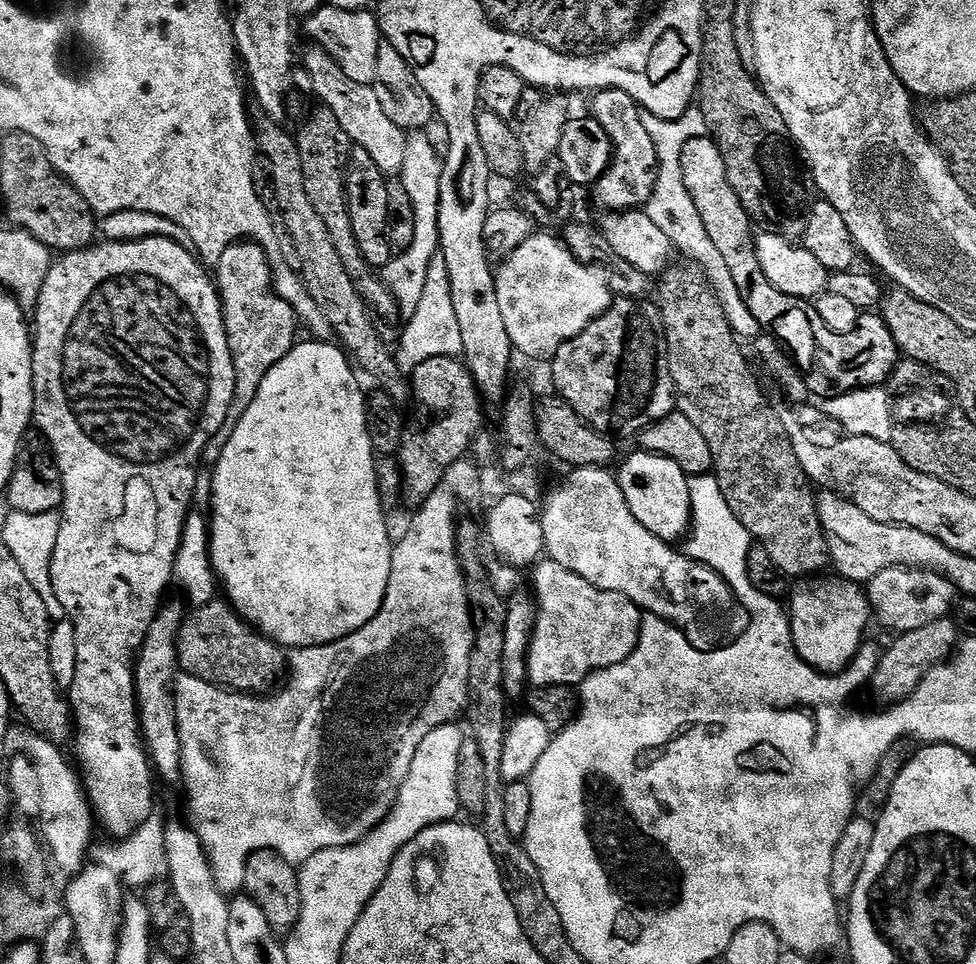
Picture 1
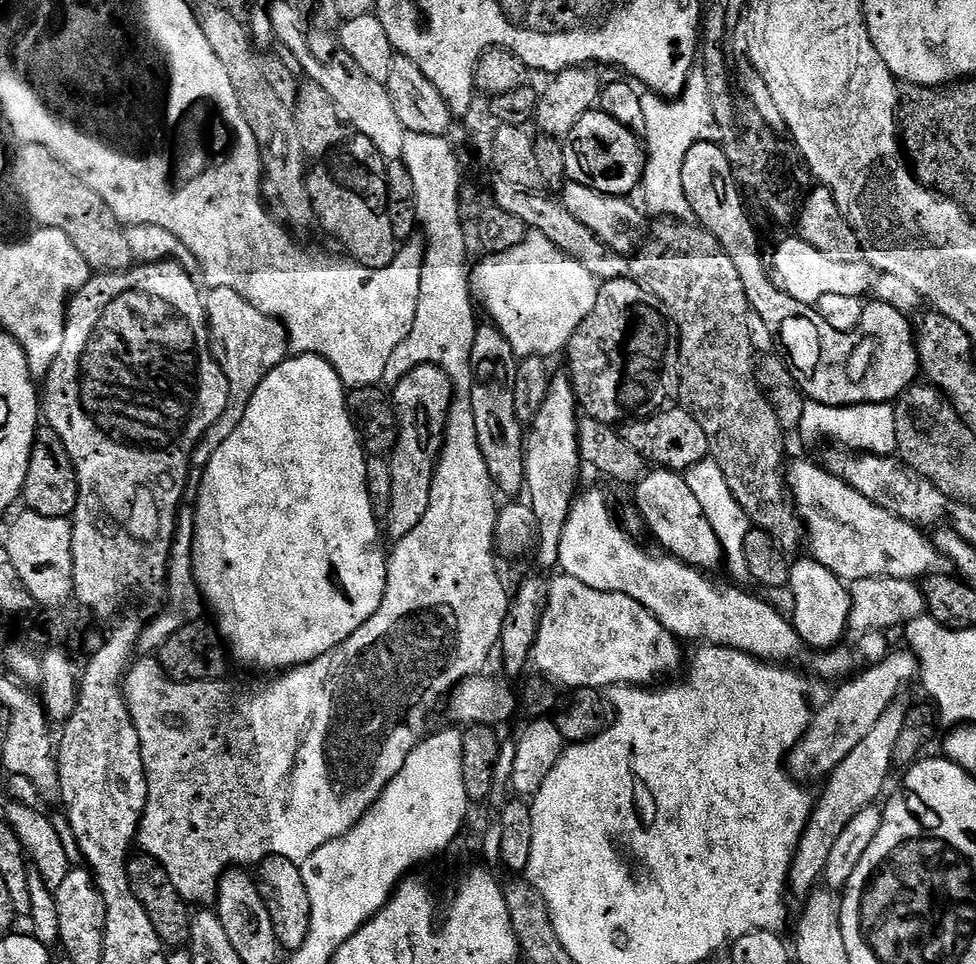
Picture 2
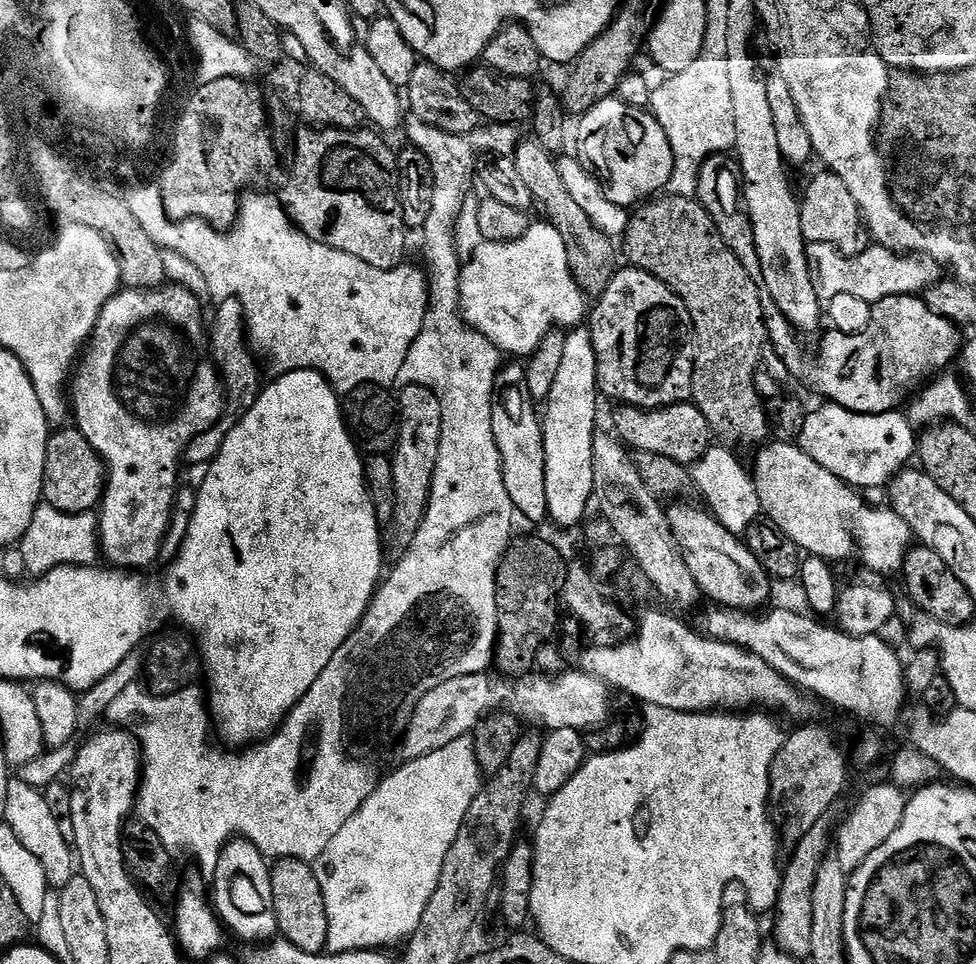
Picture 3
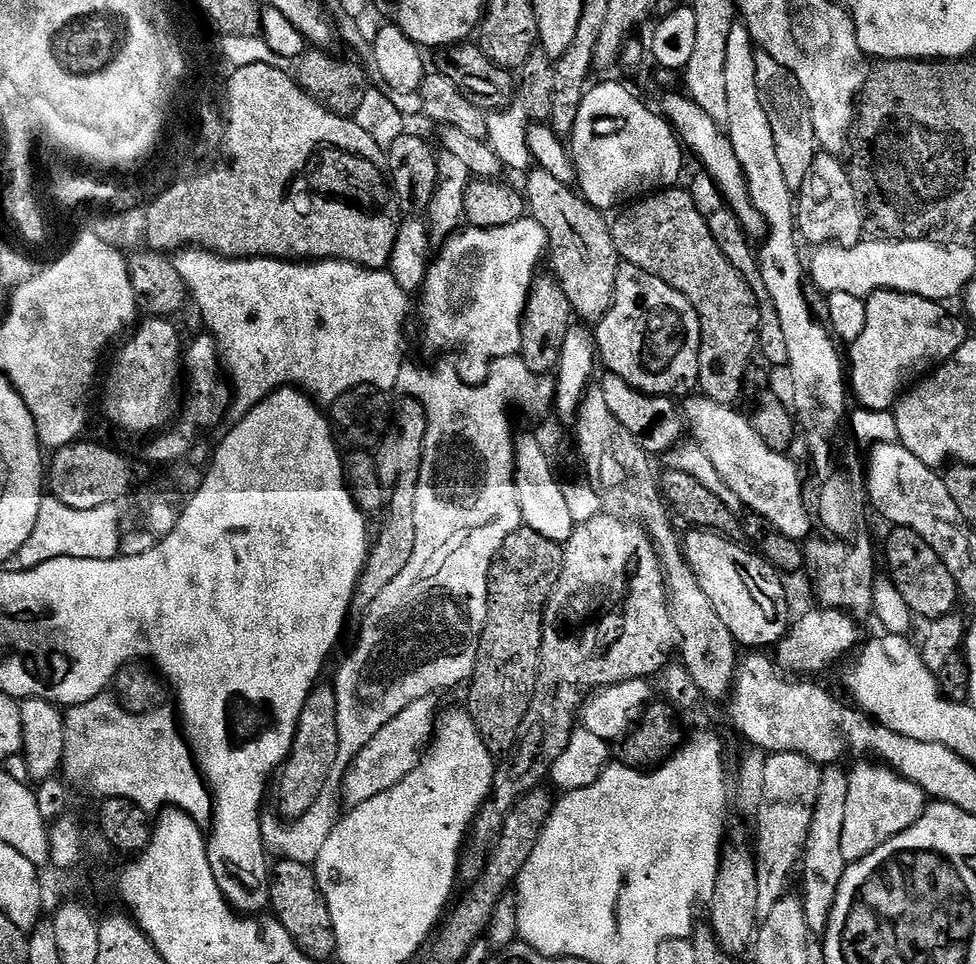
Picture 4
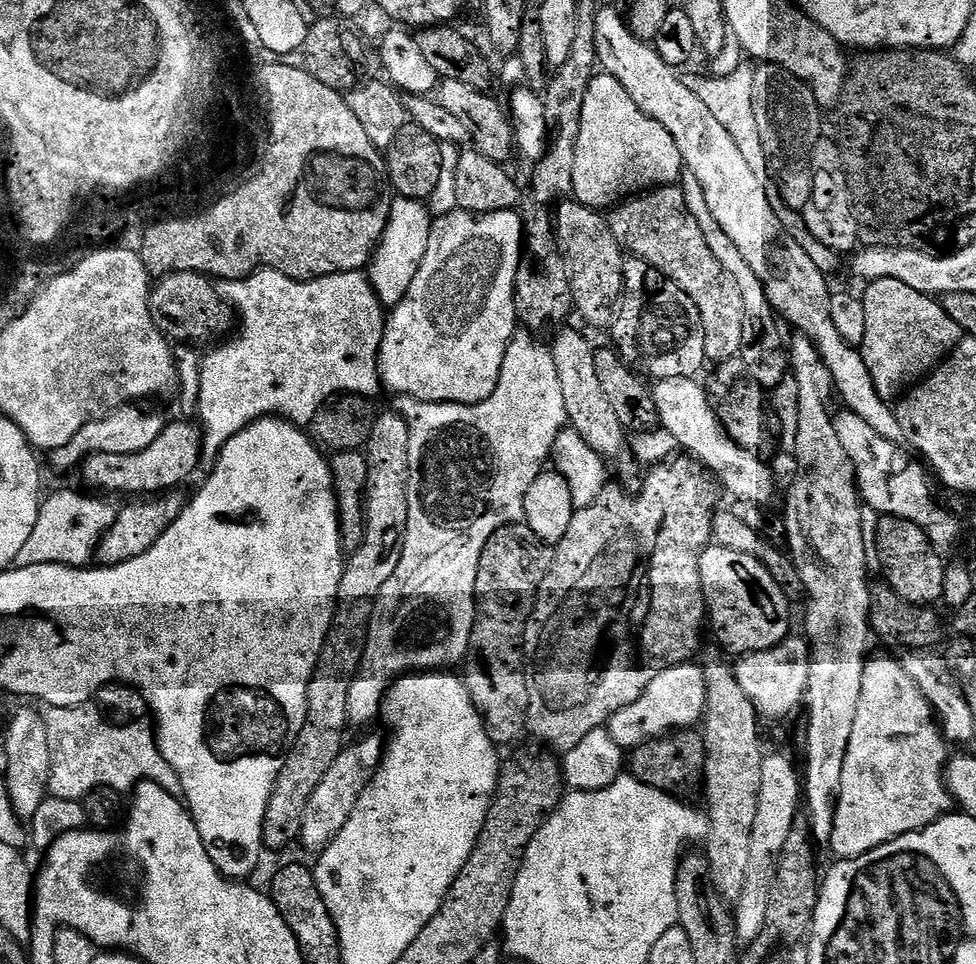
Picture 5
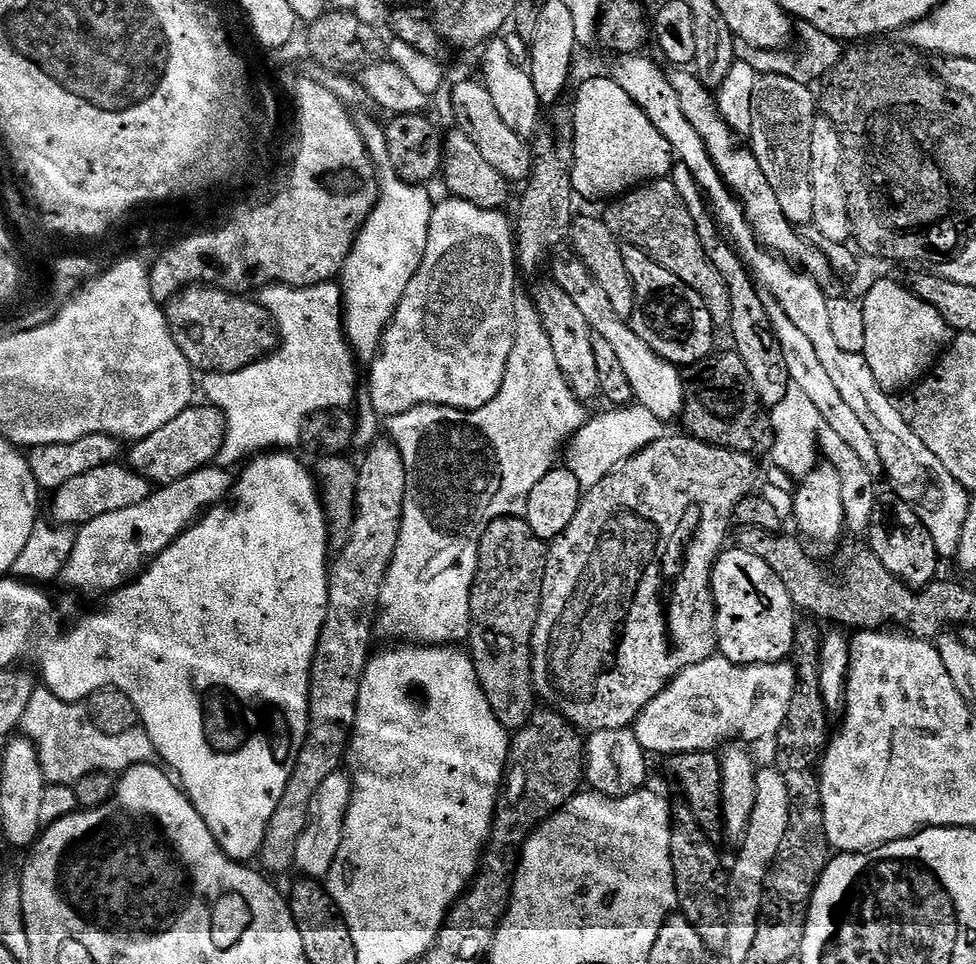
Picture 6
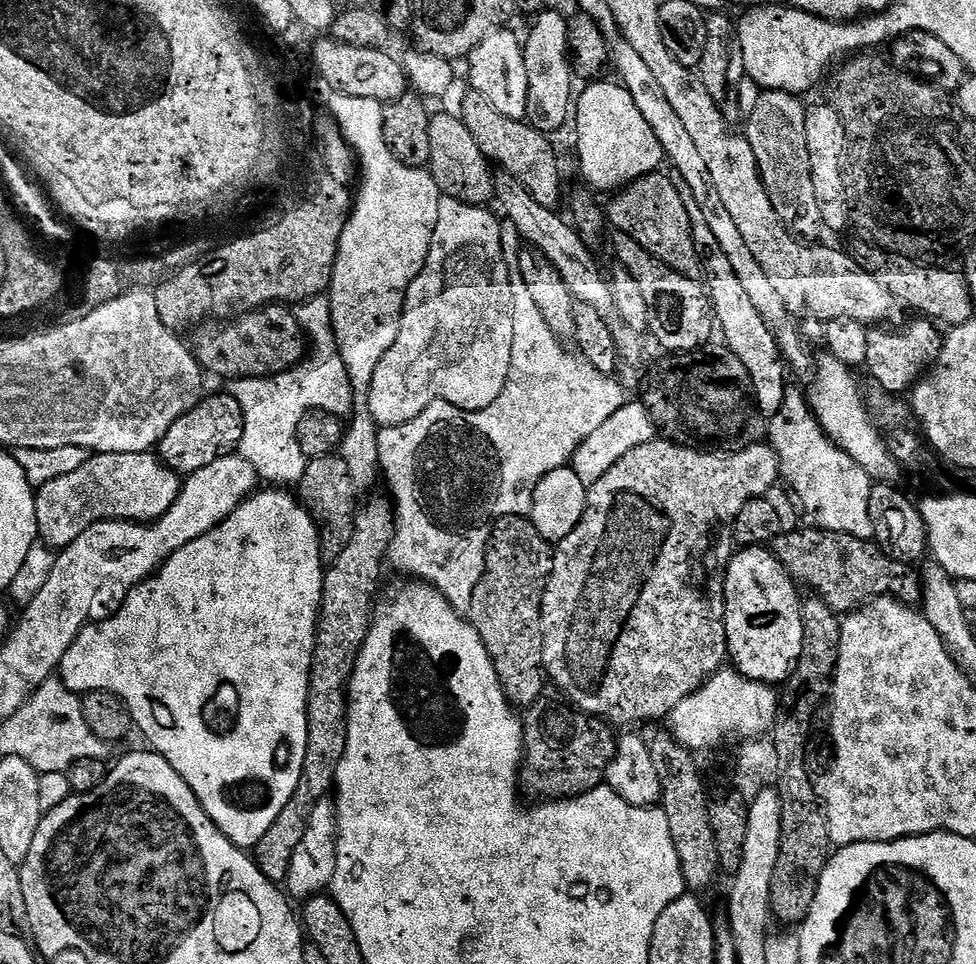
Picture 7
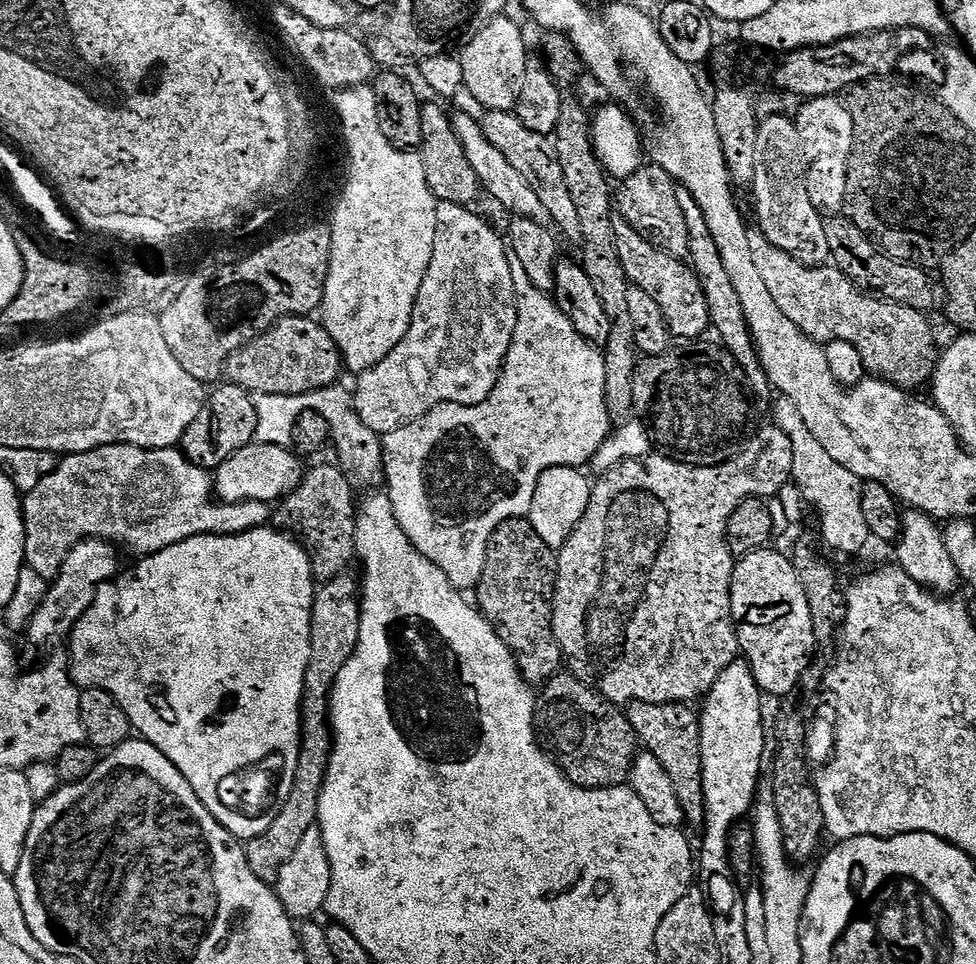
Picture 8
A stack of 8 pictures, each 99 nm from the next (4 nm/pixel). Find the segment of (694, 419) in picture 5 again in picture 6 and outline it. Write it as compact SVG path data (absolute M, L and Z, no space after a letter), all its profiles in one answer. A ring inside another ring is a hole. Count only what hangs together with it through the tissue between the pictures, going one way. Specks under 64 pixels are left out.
M575 258L556 262L554 260L551 268L552 279L558 286L562 286L562 290L566 290L566 294L570 294L574 306L578 306L578 311L586 317L586 322L590 322L593 333L606 338L606 342L610 342L610 347L614 349L614 354L630 382L630 390L635 403L646 406L646 410L658 414L658 418L662 421L671 422L675 416L677 419L684 410L686 380L681 369L658 354L654 354L654 350L650 350L650 346L646 346L646 342L642 342L642 338L634 334L631 323L618 314L614 314L614 306L610 306L610 298L602 294L602 286L594 282L593 275L586 269L584 263Z

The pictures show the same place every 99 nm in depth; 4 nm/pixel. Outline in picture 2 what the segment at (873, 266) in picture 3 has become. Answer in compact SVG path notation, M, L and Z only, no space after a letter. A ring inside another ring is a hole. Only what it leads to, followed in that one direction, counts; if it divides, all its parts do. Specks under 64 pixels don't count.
M799 238L782 241L777 246L772 260L770 258L770 262L779 285L798 302L809 305L814 306L822 298L826 298L826 294L850 294L863 297L864 292L871 293L874 288L874 269L871 264L856 258L833 260L832 257L822 254L822 250L814 250L814 246Z

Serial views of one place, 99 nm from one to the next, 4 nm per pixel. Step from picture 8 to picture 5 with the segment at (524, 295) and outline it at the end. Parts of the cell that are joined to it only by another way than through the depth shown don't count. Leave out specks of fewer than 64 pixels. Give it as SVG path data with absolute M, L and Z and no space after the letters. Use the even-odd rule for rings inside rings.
M528 330L517 331L516 335L512 337L510 346L506 350L506 358L502 362L498 386L494 390L494 394L490 394L490 398L486 398L481 404L435 404L425 400L416 400L412 396L395 397L394 411L408 423L410 430L406 542L402 550L402 562L398 562L398 570L394 570L394 574L390 574L390 582L386 582L386 586L382 586L376 599L376 609L368 627L368 641L366 642L364 657L360 663L360 671L357 672L348 695L349 725L368 724L375 716L377 719L381 715L384 707L384 696L388 693L393 680L417 672L448 670L453 667L451 664L457 663L456 665L459 665L468 655L470 638L476 621L476 579L478 578L478 562L482 558L482 550L488 539L502 526L523 521L526 490L530 490L530 486L539 478L540 473L545 471L546 461L552 455L554 442L558 438L558 434L563 432L568 424L566 402L562 399L562 385L558 382L558 370L554 370L552 349L545 343L544 345L539 344L535 338L537 337Z

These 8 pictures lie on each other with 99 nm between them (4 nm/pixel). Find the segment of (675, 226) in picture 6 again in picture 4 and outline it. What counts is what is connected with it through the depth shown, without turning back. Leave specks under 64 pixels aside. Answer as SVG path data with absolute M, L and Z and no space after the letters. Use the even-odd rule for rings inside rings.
M675 186L654 191L629 203L620 213L625 212L617 220L611 221L614 246L623 263L633 264L662 278L662 282L674 286L678 294L685 296L695 306L700 319L699 391L714 402L732 406L737 403L735 400L744 388L744 371L747 370L752 355L755 357L758 352L760 304L756 301L754 290L750 290L746 278L726 260L726 255L722 254L690 192L681 188Z

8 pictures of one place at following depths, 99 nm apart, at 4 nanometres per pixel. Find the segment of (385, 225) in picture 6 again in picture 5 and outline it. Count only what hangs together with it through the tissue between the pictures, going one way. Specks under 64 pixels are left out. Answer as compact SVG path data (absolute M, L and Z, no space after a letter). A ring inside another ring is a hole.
M396 198L392 201L388 224L366 269L366 275L372 281L372 289L385 306L395 306L402 302L402 298L406 298L406 290L410 290L410 282L414 282L414 274L418 274L422 258L426 258L434 216L424 208L427 207L418 200Z

